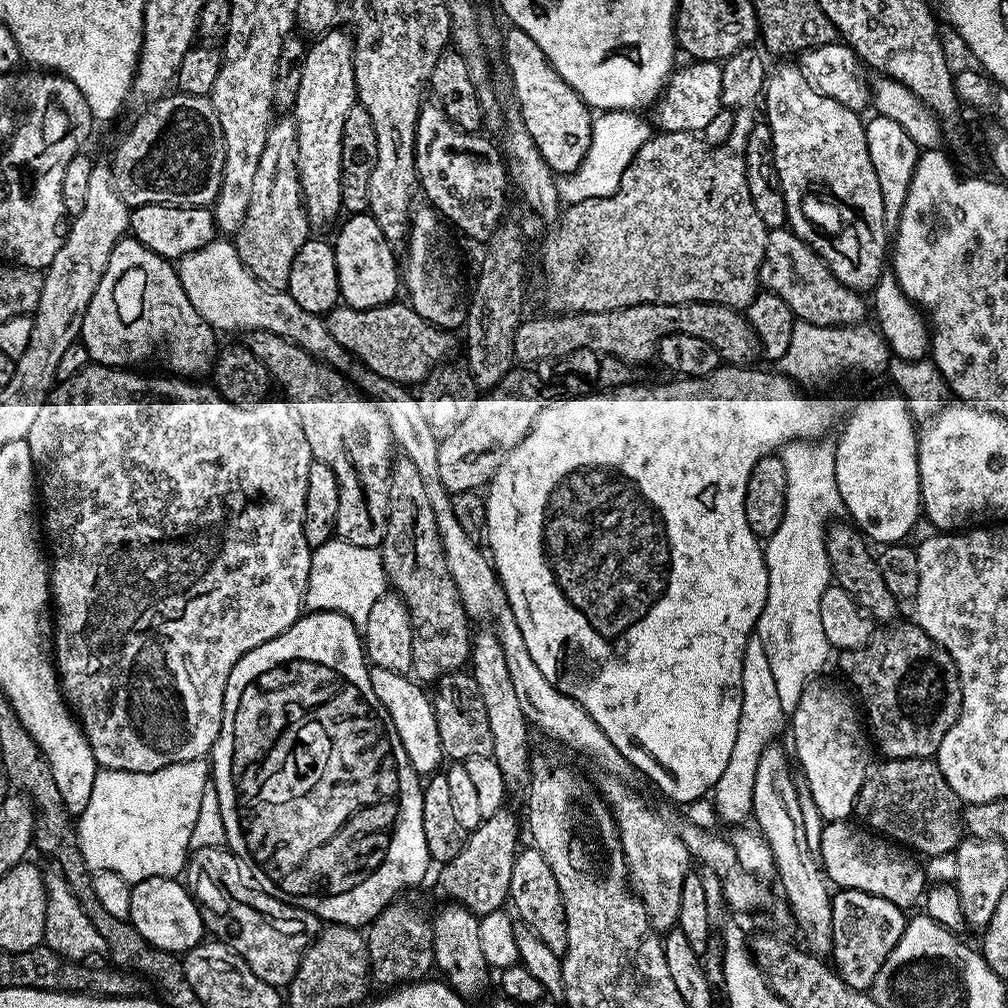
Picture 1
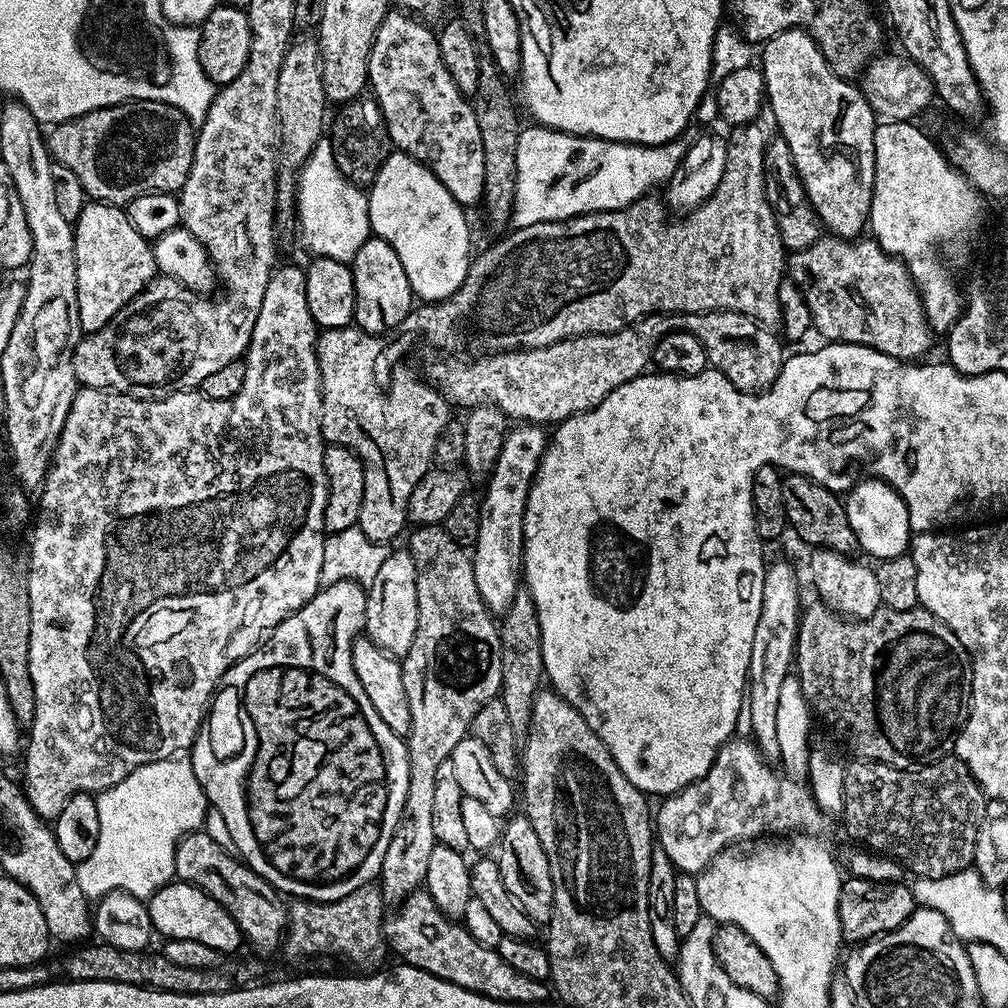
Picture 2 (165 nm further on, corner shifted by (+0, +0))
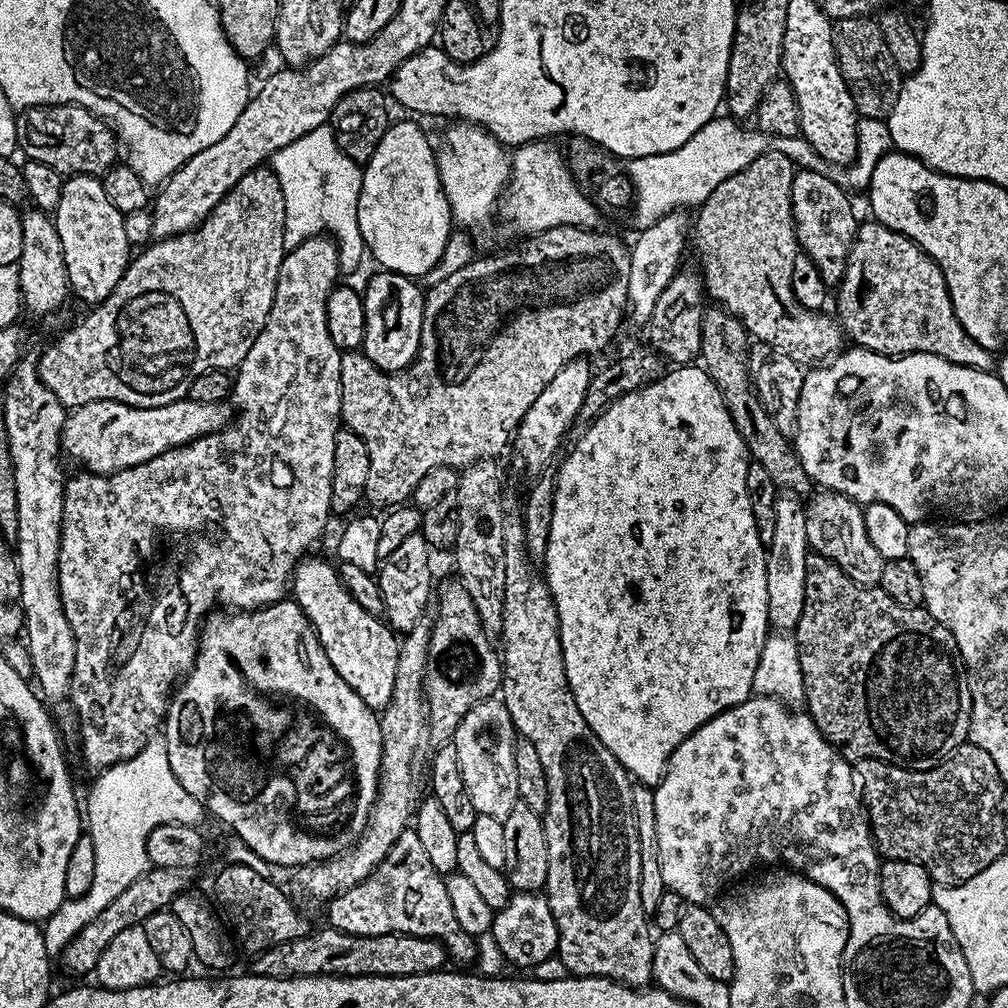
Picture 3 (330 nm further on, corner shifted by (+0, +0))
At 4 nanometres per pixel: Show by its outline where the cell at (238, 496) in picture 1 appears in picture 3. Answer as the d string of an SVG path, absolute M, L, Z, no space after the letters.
M321 234L321 235L319 235L319 236L312 236L312 237L310 237L310 238L309 238L309 240L307 240L307 241L306 241L306 242L302 242L302 243L301 243L301 244L299 244L299 245L298 245L298 246L294 246L294 247L293 247L293 248L290 248L290 249L287 249L287 251L285 251L285 253L284 253L284 261L283 261L283 262L282 262L282 266L281 266L281 267L280 267L280 269L279 269L279 270L278 270L278 282L277 282L277 283L276 283L276 293L275 293L275 294L274 294L274 302L273 302L273 303L272 303L272 309L271 309L271 310L270 310L270 314L269 314L269 315L268 315L268 321L267 321L267 322L266 322L266 326L265 326L265 327L264 327L264 329L263 329L263 330L262 330L262 331L261 331L261 332L260 332L260 333L259 333L259 334L258 334L258 338L254 338L254 346L250 346L250 350L249 350L249 351L248 351L248 353L247 353L247 354L246 354L246 358L245 358L245 359L244 359L244 361L243 361L243 362L241 362L241 364L240 364L240 367L239 367L239 369L238 369L238 371L237 371L237 372L236 372L236 373L235 373L235 376L234 376L234 383L233 383L233 385L232 385L232 395L231 395L231 397L230 397L230 400L231 400L231 403L232 403L232 404L233 404L233 405L234 405L234 408L235 408L235 404L234 404L234 403L236 403L236 408L237 408L237 410L238 410L238 411L240 411L240 413L238 413L238 414L237 414L237 416L236 416L236 413L235 413L235 416L234 416L234 419L233 419L233 420L232 420L232 421L231 421L231 422L229 422L229 424L228 424L228 425L227 425L227 426L225 426L225 428L222 428L222 429L220 429L220 431L219 431L219 432L211 432L211 433L210 433L210 434L206 434L206 435L205 435L205 436L200 436L200 437L198 437L198 438L197 438L197 439L196 439L196 440L191 440L191 442L189 442L189 443L188 443L188 444L183 444L183 445L182 445L182 446L178 446L178 447L177 447L177 448L169 448L169 449L168 449L168 451L167 451L167 452L163 452L163 453L162 453L162 454L158 454L158 455L157 455L157 456L155 456L155 457L154 457L154 458L150 458L150 462L142 462L142 463L141 463L141 464L139 464L139 465L138 465L138 466L134 466L134 467L133 467L133 468L123 468L123 470L122 470L122 471L120 471L120 472L110 472L110 473L107 473L107 474L97 474L97 473L95 473L95 472L89 472L89 471L87 471L87 470L80 470L80 471L77 471L77 473L78 473L78 474L77 474L77 476L72 476L72 475L69 475L69 476L68 476L68 477L67 477L67 480L66 480L66 483L65 483L65 485L64 485L64 513L63 513L63 514L62 514L62 526L61 526L61 527L60 527L60 553L59 553L59 554L58 554L58 586L59 586L59 587L60 587L60 597L61 597L61 598L62 598L62 606L63 606L63 607L64 607L64 613L65 613L65 614L66 614L66 618L67 618L67 619L68 619L68 621L69 621L69 622L70 622L70 630L71 630L71 631L72 631L72 634L73 634L73 636L74 636L74 638L75 638L75 639L76 639L76 661L75 661L75 662L74 662L74 670L73 670L73 671L72 671L72 687L71 687L71 689L70 689L70 701L71 701L71 700L72 700L72 704L73 704L73 706L74 706L74 707L76 707L76 712L77 712L77 714L78 714L78 715L80 715L80 736L81 736L81 740L80 740L80 748L81 748L81 750L82 750L82 751L84 751L84 760L85 760L85 762L86 762L86 763L88 763L88 764L89 764L89 766L90 766L90 767L92 767L92 768L96 768L96 769L95 769L95 770L103 770L103 769L106 769L106 768L109 768L109 767L110 767L110 765L111 765L111 764L117 764L117 763L118 763L118 762L122 762L122 761L123 761L123 760L129 760L129 758L130 758L130 757L131 757L131 756L137 756L137 754L139 754L139 753L140 753L140 751L142 751L142 750L143 750L143 748L144 748L144 745L145 745L145 744L147 744L147 743L148 743L148 741L149 741L149 739L150 739L150 737L151 737L151 736L152 736L152 735L153 735L153 733L155 733L155 732L152 732L152 731L154 731L154 730L155 730L155 728L156 728L156 727L158 727L158 726L159 726L159 724L160 724L160 727L161 727L161 725L163 725L163 724L164 724L164 723L165 723L165 720L166 720L166 713L167 713L167 710L168 710L168 705L169 705L169 703L170 703L170 697L171 697L171 696L172 696L172 695L173 695L173 692L174 692L174 689L175 689L175 688L176 688L176 687L177 687L177 684L178 684L178 681L179 681L179 680L180 680L180 679L181 679L181 677L183 677L183 676L184 676L184 675L185 675L185 674L187 674L187 673L189 673L189 672L191 672L191 671L192 671L192 665L193 665L193 664L195 664L195 663L196 663L196 653L197 653L197 651L198 651L198 628L197 628L197 625L199 625L199 624L200 624L200 623L201 623L201 621L203 621L203 620L204 620L204 619L205 619L205 617L207 617L207 616L208 616L208 615L209 615L209 613L211 613L211 612L212 612L212 611L213 611L213 609L215 609L215 608L212 608L212 607L214 607L214 606L215 606L215 604L225 604L225 606L226 606L226 607L228 607L228 608L225 608L225 609L228 609L228 610L255 610L255 609L258 609L258 608L262 608L262 607L264 607L264 605L266 605L266 604L274 604L274 603L276 603L276 601L277 601L277 600L282 600L282 599L285 599L285 596L286 596L286 593L287 593L287 592L288 592L288 591L289 591L289 588L290 588L290 581L291 581L291 579L292 579L292 573L293 573L293 572L295 572L295 570L296 570L296 566L297 566L297 564L299 564L299 563L300 563L300 561L301 561L301 560L303 560L303 559L305 559L305 557L307 557L307 556L308 556L308 555L309 555L309 553L311 553L311 552L308 552L308 551L310 551L310 550L311 550L311 548L312 548L312 547L314 547L314 546L315 546L315 544L316 544L316 543L318 543L318 542L319 542L319 540L320 540L320 535L322 535L322 534L323 534L323 532L324 532L324 527L326 527L326 526L327 526L327 524L328 524L328 516L329 516L329 517L330 517L330 513L331 513L331 512L332 512L332 471L333 471L333 470L334 470L334 446L335 446L335 445L336 445L336 434L337 434L337 431L338 431L338 429L339 429L339 428L340 428L340 427L341 427L341 424L342 424L342 421L341 421L341 418L340 418L340 407L341 407L341 406L342 406L342 390L341 390L341 389L340 389L340 358L341 358L341 355L342 355L342 352L341 352L341 349L339 349L339 348L337 348L337 346L336 346L336 343L335 343L335 342L334 342L334 338L330 338L330 330L326 330L326 298L327 298L327 297L328 297L328 296L329 296L329 294L331 294L331 293L332 293L332 289L333 289L333 288L335 288L335 287L337 287L337 284L338 284L338 281L339 281L339 280L336 280L336 279L338 279L338 278L339 278L339 276L340 276L340 271L342 271L342 265L341 265L341 262L340 262L340 250L339 250L339 248L337 248L337 246L336 246L336 242L335 242L335 240L333 240L333 239L332 239L332 237L331 237L331 236L329 236L329 235L327 235L327 234Z

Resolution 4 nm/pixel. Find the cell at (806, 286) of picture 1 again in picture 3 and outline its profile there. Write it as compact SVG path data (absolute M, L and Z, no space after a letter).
M868 218L865 224L863 221L857 227L856 241L848 254L844 277L834 292L834 308L835 304L835 319L853 345L880 352L884 356L908 356L912 352L925 352L983 372L993 367L993 353L974 342L974 338L962 330L962 322L958 322L954 314L946 278L940 267L913 240L907 240L875 218Z

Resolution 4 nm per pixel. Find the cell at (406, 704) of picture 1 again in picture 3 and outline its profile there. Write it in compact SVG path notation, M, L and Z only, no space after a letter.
M305 558L297 564L290 581L291 595L312 623L322 650L326 650L326 658L330 658L330 666L338 670L338 678L342 678L369 709L385 711L394 694L401 641L375 611L364 608L348 593L335 567L332 569L324 560L312 559Z

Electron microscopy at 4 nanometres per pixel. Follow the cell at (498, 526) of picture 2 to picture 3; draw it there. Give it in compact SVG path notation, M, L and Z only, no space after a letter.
M587 359L571 360L550 378L550 382L534 398L530 410L520 420L514 437L516 456L524 463L524 468L531 474L539 474L549 467L552 459L557 459L556 451L564 440L568 431L573 431L578 410L582 410L582 398L586 398L586 390L590 386L594 375L594 368L588 365Z

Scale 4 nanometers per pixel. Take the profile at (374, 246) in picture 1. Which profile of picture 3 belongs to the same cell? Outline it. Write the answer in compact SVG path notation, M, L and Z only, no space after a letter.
M376 270L376 273L368 280L368 285L362 288L364 298L364 313L366 314L366 334L362 351L374 366L378 366L386 373L402 372L412 365L413 360L420 353L420 345L424 339L424 302L425 293L415 279L411 276L403 276L397 272Z

